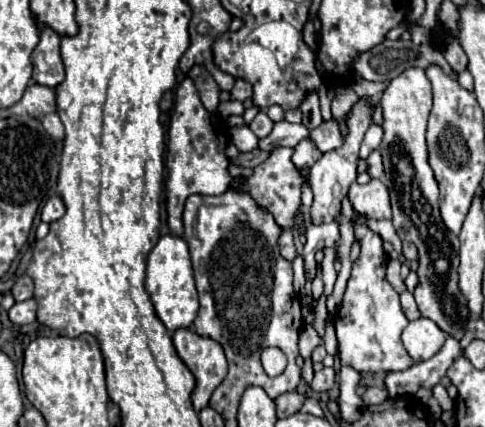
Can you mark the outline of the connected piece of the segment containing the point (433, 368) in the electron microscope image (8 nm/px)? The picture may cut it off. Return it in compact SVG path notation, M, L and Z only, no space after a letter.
M447 338L443 348L429 360L413 364L409 370L403 372L387 372L385 386L389 398L407 398L415 396L415 392L423 388L433 388L453 364L453 360L461 354L461 346L455 338Z

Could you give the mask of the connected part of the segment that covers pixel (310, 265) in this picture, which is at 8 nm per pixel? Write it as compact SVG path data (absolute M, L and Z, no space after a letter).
M305 212L305 226L307 226L307 242L303 248L303 260L305 260L305 270L309 272L309 280L315 278L317 262L315 262L315 252L321 248L331 248L337 244L339 234L339 220L333 220L329 224L314 225L311 222L309 212Z

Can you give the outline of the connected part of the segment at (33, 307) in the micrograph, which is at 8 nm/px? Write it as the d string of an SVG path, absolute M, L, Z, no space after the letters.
M25 300L25 302L15 302L15 306L9 310L9 320L13 324L25 326L35 322L35 314L37 314L37 302L35 300Z

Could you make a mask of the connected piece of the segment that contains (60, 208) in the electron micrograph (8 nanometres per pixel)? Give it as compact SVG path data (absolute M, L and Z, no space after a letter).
M51 196L49 200L47 200L47 204L43 206L43 210L41 210L41 220L43 222L55 222L55 220L59 220L61 216L65 214L65 204L63 204L63 200L61 200L61 196Z

